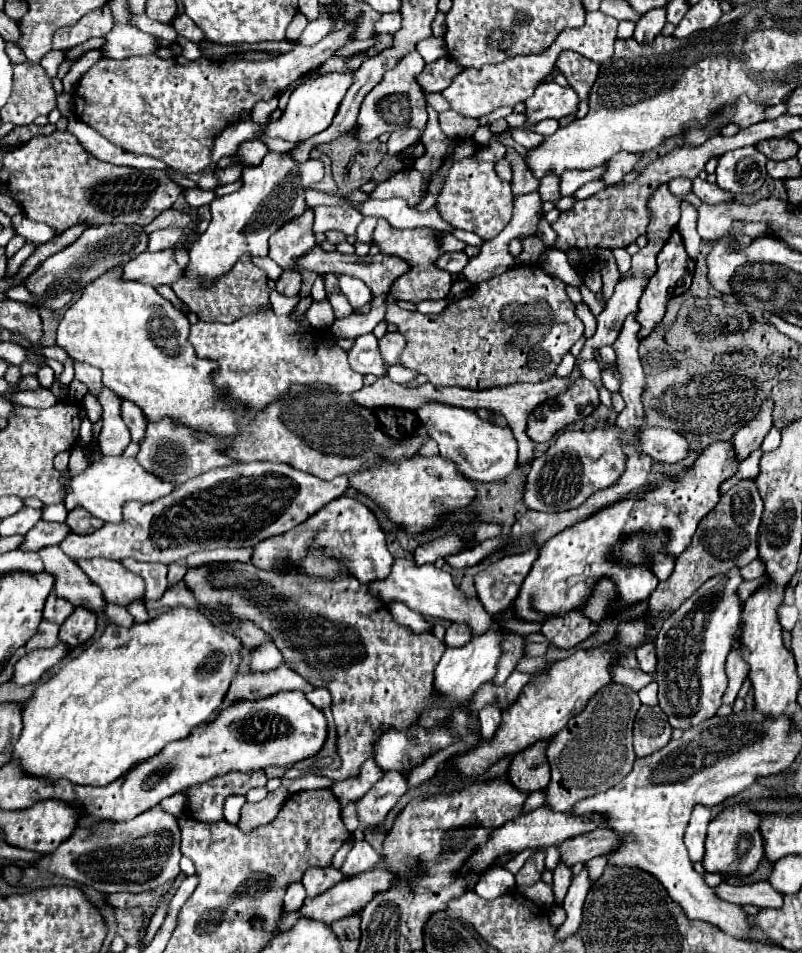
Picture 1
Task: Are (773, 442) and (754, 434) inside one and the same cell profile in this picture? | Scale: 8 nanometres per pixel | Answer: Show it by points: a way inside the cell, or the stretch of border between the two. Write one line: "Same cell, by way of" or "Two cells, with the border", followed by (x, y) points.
Two cells, with the border (760, 449), (760, 446), (762, 445), (764, 438), (768, 435), (768, 432), (770, 432), (770, 430), (773, 427)

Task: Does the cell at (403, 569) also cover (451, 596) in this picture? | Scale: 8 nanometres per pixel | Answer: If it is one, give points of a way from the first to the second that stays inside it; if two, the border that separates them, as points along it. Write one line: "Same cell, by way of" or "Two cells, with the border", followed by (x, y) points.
Same cell, by way of (401, 580)

